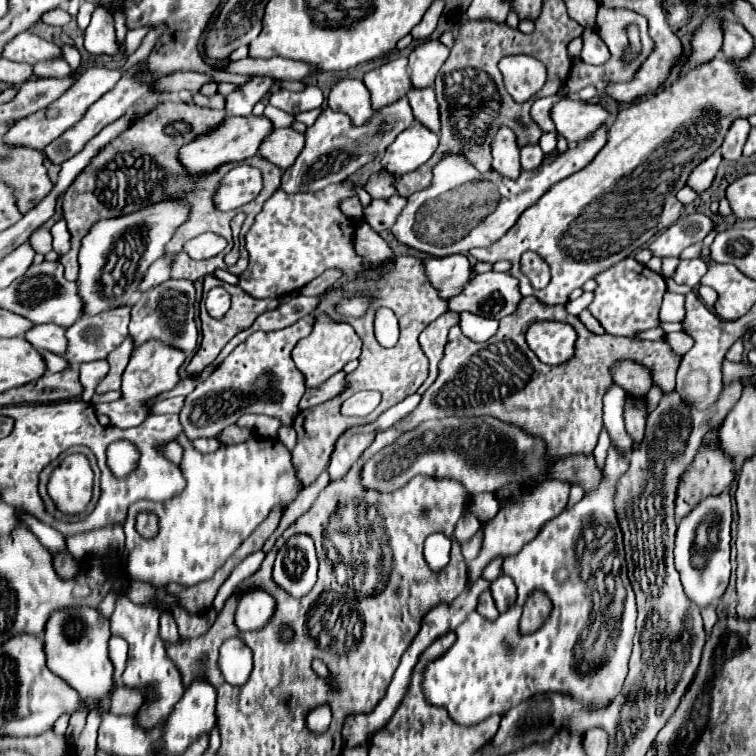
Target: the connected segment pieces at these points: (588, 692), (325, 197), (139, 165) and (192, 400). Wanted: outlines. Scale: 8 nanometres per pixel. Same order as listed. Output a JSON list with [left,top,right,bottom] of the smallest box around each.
[[421,446,637,726],[239,180,363,298],[59,102,233,280],[179,320,311,438]]

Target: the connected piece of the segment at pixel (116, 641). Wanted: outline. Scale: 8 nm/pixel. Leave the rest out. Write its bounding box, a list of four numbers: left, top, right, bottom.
[109,636,127,674]

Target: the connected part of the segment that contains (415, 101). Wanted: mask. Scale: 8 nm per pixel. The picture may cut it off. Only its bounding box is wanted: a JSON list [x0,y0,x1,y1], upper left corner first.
[407,86,441,134]

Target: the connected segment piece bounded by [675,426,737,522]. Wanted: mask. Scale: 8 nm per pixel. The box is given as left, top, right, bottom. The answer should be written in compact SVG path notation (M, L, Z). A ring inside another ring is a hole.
M719 426L709 430L705 436L703 436L703 442L691 462L691 466L681 474L679 478L679 486L677 486L677 498L675 498L675 520L679 522L681 518L685 518L703 498L707 496L719 496L723 494L729 484L735 480L735 460L731 456L727 456L721 446L719 446L719 440L717 440L717 432L719 432Z

